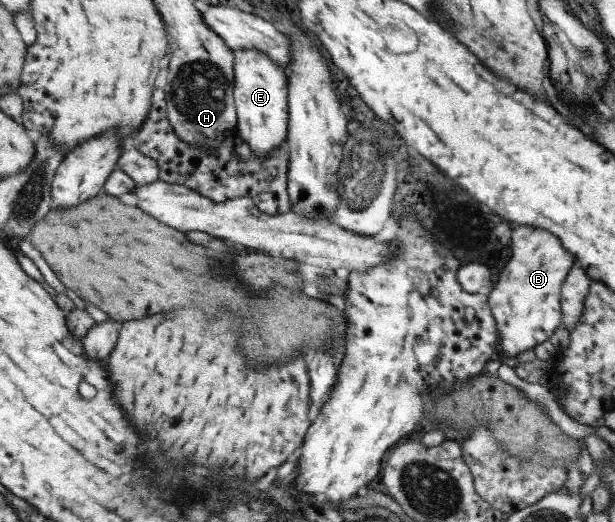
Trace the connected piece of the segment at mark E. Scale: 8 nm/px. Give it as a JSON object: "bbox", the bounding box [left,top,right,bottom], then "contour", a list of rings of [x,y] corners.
{"bbox":[234,49,289,155],"contour":[[[234,49],[235,52],[235,74],[236,86],[234,90],[236,104],[238,105],[238,126],[239,135],[243,137],[257,155],[271,155],[277,147],[284,146],[288,141],[289,134],[289,80],[285,69],[275,60],[270,60],[269,54],[259,49]]]}

